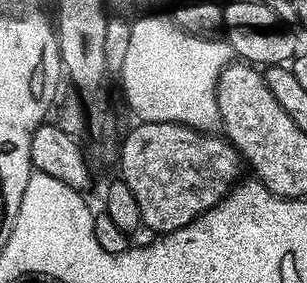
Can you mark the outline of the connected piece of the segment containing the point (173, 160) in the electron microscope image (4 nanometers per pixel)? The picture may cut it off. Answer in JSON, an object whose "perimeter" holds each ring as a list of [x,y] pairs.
{"perimeter":[[[139,121],[121,139],[122,155],[118,162],[122,165],[121,181],[132,188],[136,204],[140,204],[142,226],[155,230],[155,235],[171,234],[174,230],[192,224],[204,212],[212,209],[221,198],[239,181],[238,173],[244,170],[244,163],[233,144],[225,137],[217,136],[205,130],[194,130],[184,122],[143,122]]]}

